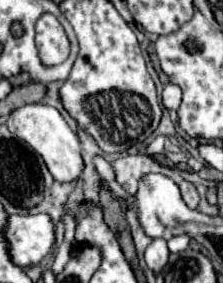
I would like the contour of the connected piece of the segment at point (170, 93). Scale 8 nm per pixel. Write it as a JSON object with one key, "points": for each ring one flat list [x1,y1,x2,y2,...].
{"points":[[169,83,169,85,165,85,161,99,163,99,163,105,165,105,169,111,173,111,173,109,177,109,177,107,181,105,181,89,179,89,177,85,171,85,171,83]]}

